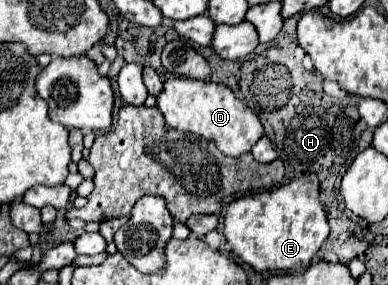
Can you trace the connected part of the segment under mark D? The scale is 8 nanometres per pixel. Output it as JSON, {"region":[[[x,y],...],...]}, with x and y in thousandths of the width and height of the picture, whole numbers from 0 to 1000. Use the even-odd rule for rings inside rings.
{"region":[[[433,274],[423,316],[402,344],[407,386],[423,400],[428,435],[464,463],[495,463],[531,491],[557,498],[567,533],[613,554],[649,526],[649,512],[680,470],[665,407],[619,358],[603,323],[577,295],[495,281],[495,274]]]}

